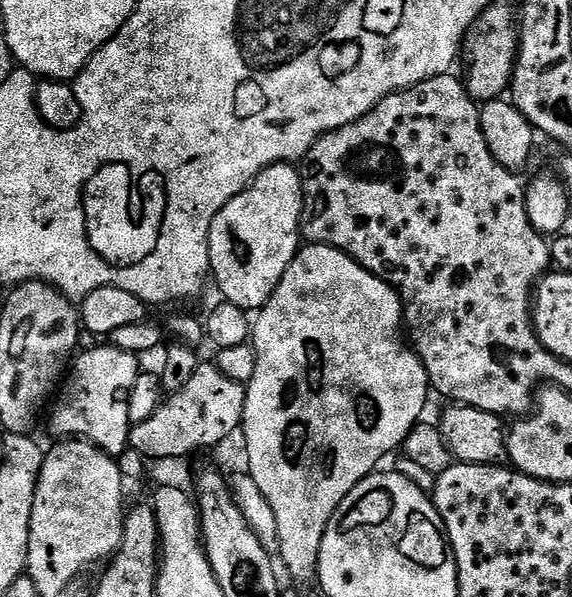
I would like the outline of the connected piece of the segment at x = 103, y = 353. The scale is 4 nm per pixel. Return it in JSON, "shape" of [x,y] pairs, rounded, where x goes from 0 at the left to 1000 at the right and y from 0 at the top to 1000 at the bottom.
{"shape":[[[196,580],[182,581],[143,588],[126,605],[124,621],[98,665],[100,678],[98,670],[91,678],[93,698],[86,704],[86,717],[100,734],[149,737],[191,764],[206,767],[227,749],[224,673],[250,616],[240,611],[241,598],[234,591]]]}

